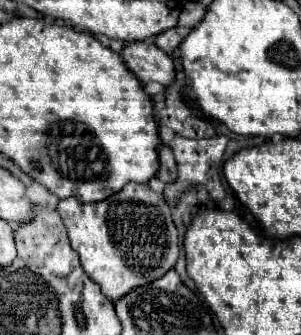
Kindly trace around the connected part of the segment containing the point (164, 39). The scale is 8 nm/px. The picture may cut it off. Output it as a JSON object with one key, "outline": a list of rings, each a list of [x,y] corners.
{"outline":[[[168,29],[168,31],[160,33],[160,35],[154,39],[154,43],[156,43],[162,51],[166,51],[166,53],[172,53],[172,51],[178,47],[180,41],[182,41],[182,37],[180,37],[174,29]]]}

